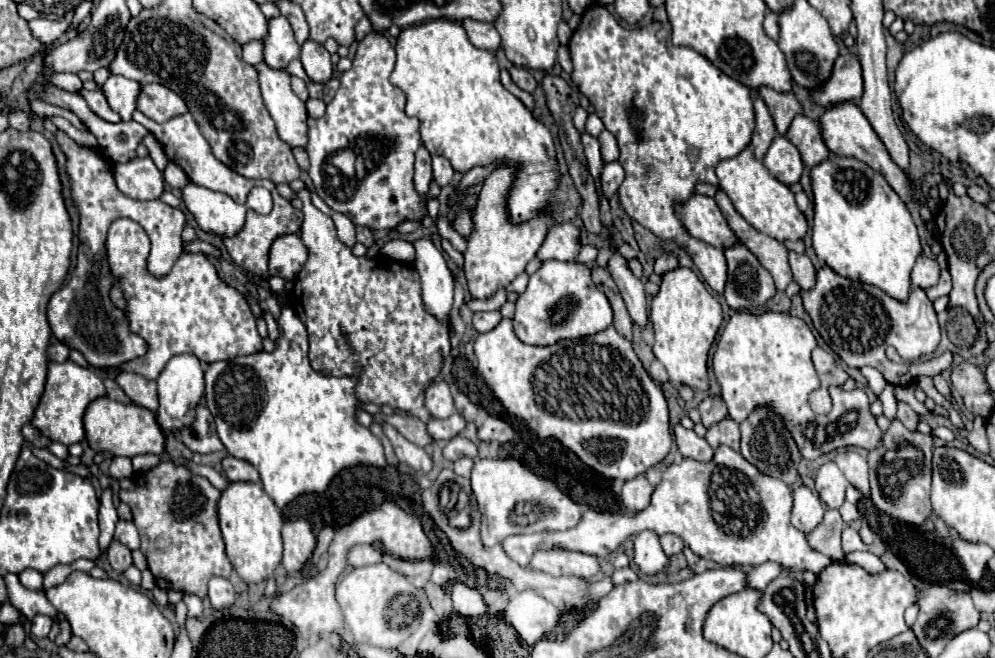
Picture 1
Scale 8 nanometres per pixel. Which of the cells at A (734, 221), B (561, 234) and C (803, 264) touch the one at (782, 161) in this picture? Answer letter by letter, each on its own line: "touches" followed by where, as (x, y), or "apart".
A: apart
B: apart
C: apart

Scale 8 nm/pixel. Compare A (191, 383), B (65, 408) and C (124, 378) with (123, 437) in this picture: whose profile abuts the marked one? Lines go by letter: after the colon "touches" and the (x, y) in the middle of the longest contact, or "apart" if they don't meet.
A: touches (159, 423)
B: touches (85, 412)
C: touches (144, 407)

